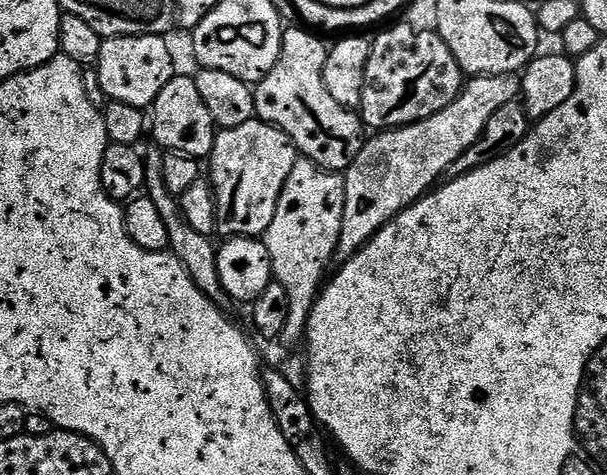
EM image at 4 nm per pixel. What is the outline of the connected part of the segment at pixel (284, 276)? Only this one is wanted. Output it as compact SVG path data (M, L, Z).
M300 159L284 183L276 215L264 234L274 268L273 280L279 281L284 291L288 291L288 323L284 323L280 338L280 344L290 349L286 351L297 350L294 348L303 344L310 312L324 284L322 272L329 267L330 260L335 260L344 219L345 194L346 178L343 174L329 173L316 163Z

